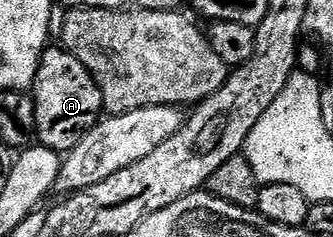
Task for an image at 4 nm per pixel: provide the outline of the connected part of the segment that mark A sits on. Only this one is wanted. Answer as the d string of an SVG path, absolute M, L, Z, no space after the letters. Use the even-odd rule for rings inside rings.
M48 46L43 50L43 57L35 75L33 99L37 126L35 135L42 147L60 154L71 152L85 138L85 134L98 124L104 115L103 99L97 82L81 66L81 62L62 46Z

